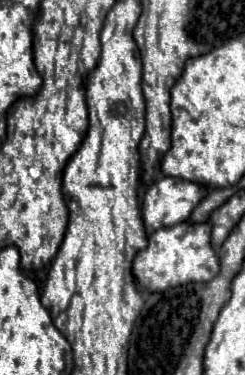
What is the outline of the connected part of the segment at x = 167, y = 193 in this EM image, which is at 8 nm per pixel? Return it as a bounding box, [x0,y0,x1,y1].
[142,176,206,230]

